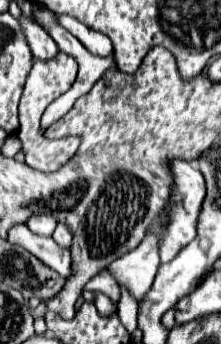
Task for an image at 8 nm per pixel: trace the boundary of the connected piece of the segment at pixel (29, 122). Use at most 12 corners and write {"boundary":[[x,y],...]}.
{"boundary":[[60,51],[36,61],[20,99],[26,163],[52,173],[72,159],[80,137],[52,141],[44,109],[72,87],[78,63]]}

